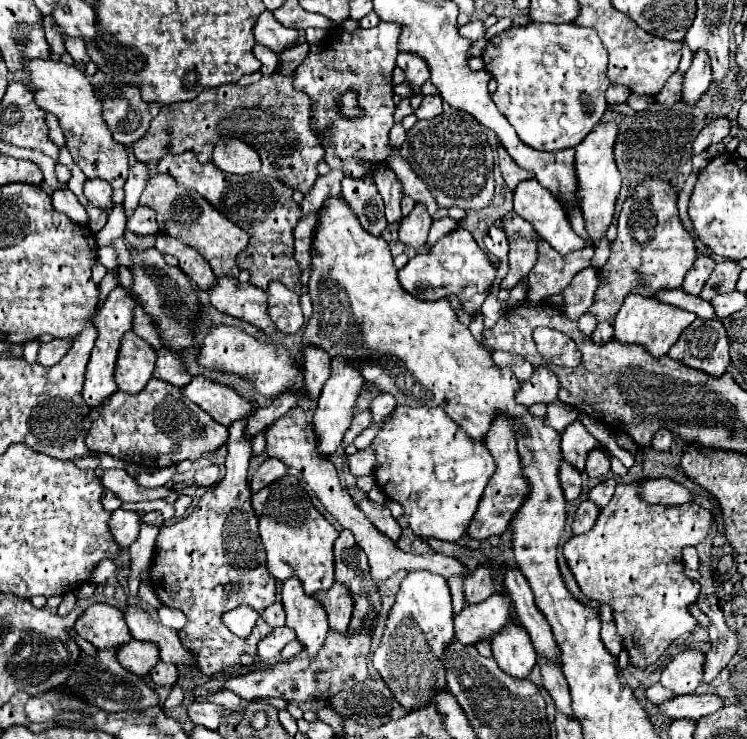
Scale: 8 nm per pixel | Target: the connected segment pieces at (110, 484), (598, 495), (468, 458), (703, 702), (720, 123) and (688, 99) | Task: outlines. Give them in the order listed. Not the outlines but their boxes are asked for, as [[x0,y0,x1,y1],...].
[[102,470,166,502],[588,478,616,508],[372,404,494,542],[658,692,724,720],[692,118,730,156],[682,50,712,104]]

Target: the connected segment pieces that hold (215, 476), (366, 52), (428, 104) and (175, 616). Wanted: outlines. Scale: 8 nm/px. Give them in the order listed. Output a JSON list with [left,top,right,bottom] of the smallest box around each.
[[194,466,220,488],[294,22,438,214],[414,96,442,120],[158,606,186,630]]

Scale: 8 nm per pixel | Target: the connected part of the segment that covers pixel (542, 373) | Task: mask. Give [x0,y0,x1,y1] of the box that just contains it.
[516,366,560,406]

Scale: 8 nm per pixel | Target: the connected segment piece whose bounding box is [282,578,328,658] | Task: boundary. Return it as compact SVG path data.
M296 578L284 582L282 604L286 610L286 626L296 632L296 638L308 656L316 656L328 634L324 608L316 602L316 598L304 594L302 584Z

